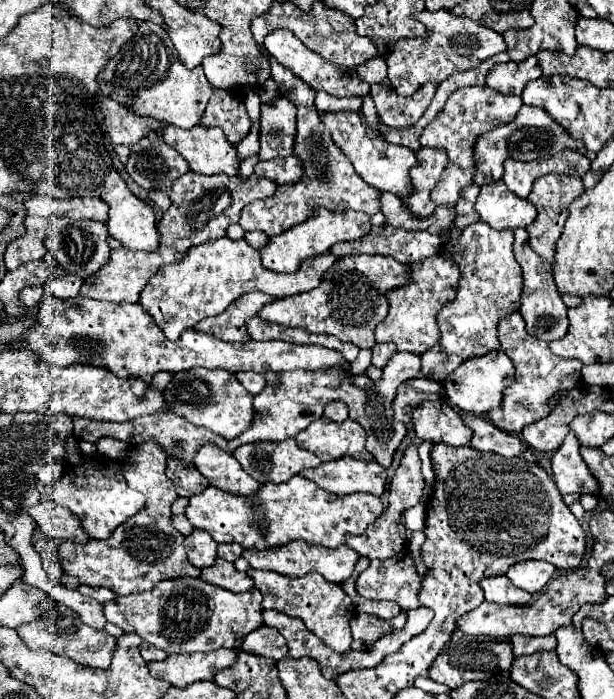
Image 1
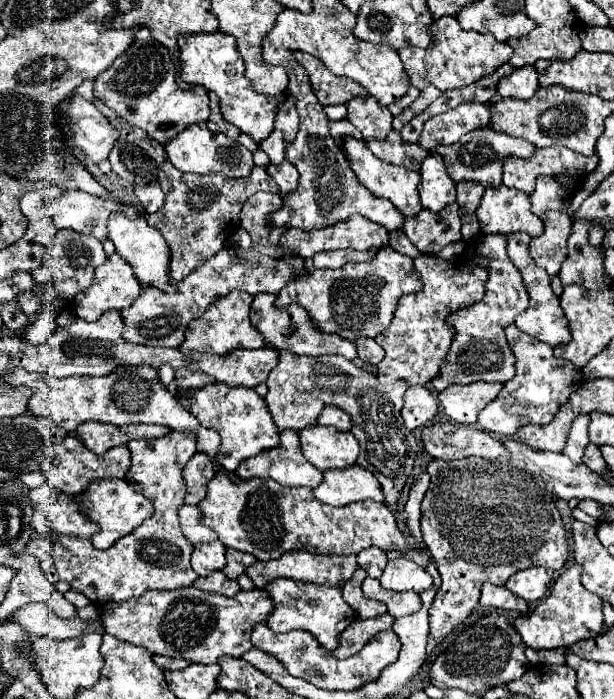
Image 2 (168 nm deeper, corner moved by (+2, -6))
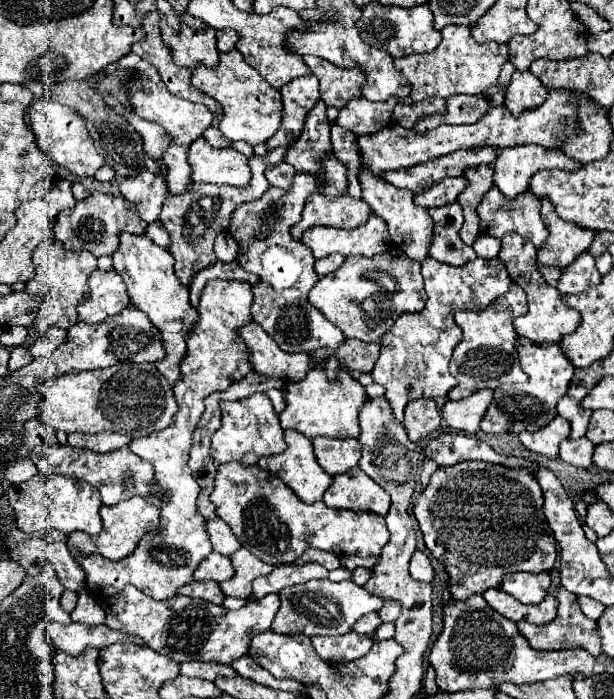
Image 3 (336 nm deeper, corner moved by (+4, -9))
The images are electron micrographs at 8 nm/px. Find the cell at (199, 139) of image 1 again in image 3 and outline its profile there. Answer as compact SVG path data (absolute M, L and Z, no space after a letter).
M198 137L188 147L188 163L192 167L192 179L198 183L218 183L218 185L234 185L234 187L246 187L250 181L250 167L248 157L238 153L232 147L214 149L204 137Z

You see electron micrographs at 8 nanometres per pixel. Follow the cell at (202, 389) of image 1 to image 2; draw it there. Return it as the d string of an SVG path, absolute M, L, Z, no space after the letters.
M220 382L188 394L178 394L178 400L200 420L200 424L220 434L220 452L216 454L216 460L228 472L234 472L242 460L280 444L280 430L276 428L264 398L258 396L254 388L230 388Z

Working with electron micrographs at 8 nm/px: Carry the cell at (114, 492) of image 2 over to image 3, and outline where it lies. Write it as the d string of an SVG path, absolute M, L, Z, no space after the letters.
M134 495L126 501L120 501L116 505L102 505L100 507L100 517L102 517L102 531L98 535L70 535L68 537L68 549L76 549L82 553L100 553L102 557L110 561L118 561L134 551L138 541L146 535L158 529L160 515L158 509L148 503L144 497Z

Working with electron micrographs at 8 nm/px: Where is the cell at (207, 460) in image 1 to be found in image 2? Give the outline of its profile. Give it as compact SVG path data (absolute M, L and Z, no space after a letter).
M140 364L140 368L116 368L112 376L102 376L102 378L92 378L92 376L56 378L56 376L38 374L38 372L24 372L22 368L14 368L2 374L2 378L10 386L28 386L36 390L28 402L28 410L34 412L36 416L44 416L56 422L66 432L74 432L78 424L88 420L114 424L114 426L162 424L180 432L192 430L198 436L198 450L208 454L216 470L220 470L220 464L214 458L220 446L220 436L214 430L200 426L200 422L186 408L180 408L180 402L176 400L176 396L168 388L164 388L164 384L160 382L158 370L148 364Z

